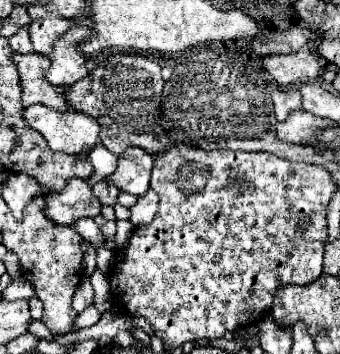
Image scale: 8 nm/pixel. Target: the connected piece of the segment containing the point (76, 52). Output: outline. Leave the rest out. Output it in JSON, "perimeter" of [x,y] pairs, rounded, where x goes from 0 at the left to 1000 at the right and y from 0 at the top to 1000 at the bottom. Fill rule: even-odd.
{"perimeter":[[[212,68],[188,102],[159,119],[147,153],[147,192],[129,220],[159,243],[212,243],[259,215],[253,164],[235,153],[235,124],[265,102],[265,85],[235,68]]]}

